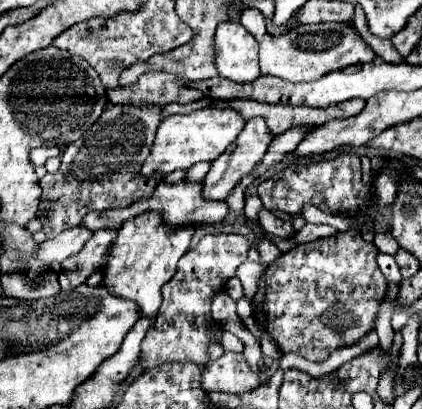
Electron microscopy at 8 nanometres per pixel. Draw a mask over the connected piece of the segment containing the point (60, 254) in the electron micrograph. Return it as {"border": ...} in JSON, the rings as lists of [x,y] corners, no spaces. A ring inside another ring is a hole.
{"border":[[[76,226],[66,230],[64,234],[56,236],[54,240],[44,240],[40,244],[40,260],[46,264],[54,264],[54,262],[62,262],[64,258],[72,256],[74,252],[80,252],[80,248],[84,248],[84,244],[92,238],[92,232],[84,226]]]}

